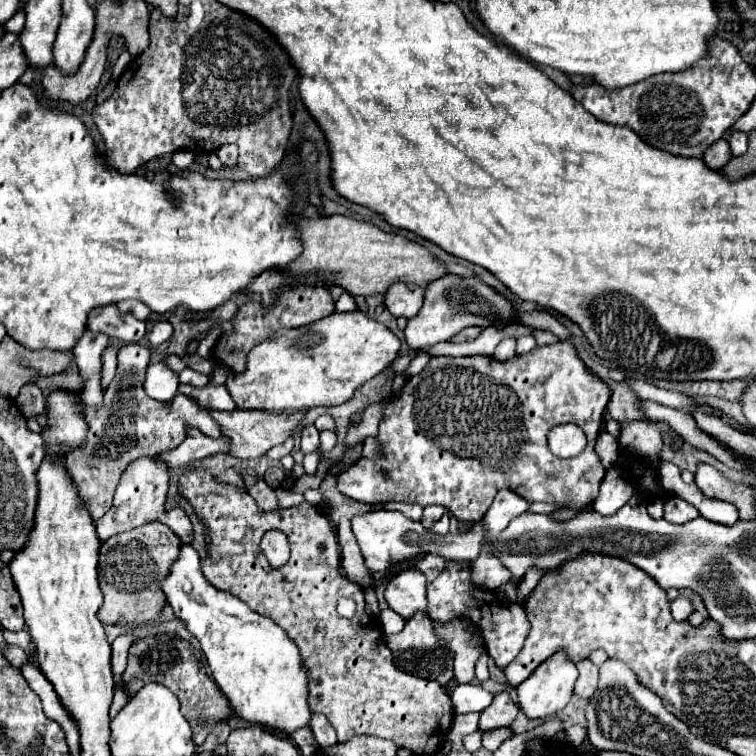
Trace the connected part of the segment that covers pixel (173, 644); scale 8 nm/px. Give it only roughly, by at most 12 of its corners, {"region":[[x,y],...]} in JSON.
{"region":[[176,634],[136,640],[122,674],[134,696],[170,688],[196,744],[226,716],[202,652]]}

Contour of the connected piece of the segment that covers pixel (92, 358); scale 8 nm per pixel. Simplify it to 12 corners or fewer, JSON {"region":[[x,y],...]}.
{"region":[[86,330],[74,360],[84,402],[102,402],[100,370],[108,336]]}

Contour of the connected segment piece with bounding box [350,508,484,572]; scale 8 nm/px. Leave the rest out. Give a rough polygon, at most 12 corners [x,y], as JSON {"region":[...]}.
{"region":[[398,510],[350,518],[366,568],[416,554],[474,560],[484,536],[438,536]]}

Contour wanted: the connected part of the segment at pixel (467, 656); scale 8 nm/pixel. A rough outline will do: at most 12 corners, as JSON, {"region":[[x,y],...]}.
{"region":[[468,618],[434,626],[454,654],[454,680],[470,684],[484,636]]}

